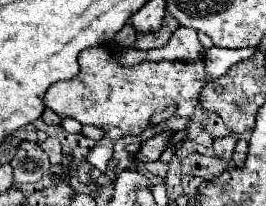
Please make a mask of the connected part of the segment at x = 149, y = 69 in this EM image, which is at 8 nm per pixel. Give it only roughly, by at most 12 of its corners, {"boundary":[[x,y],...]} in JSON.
{"boundary":[[108,46],[80,52],[80,74],[46,108],[106,136],[88,162],[104,173],[114,140],[176,106],[190,118],[204,62],[120,66]]}

